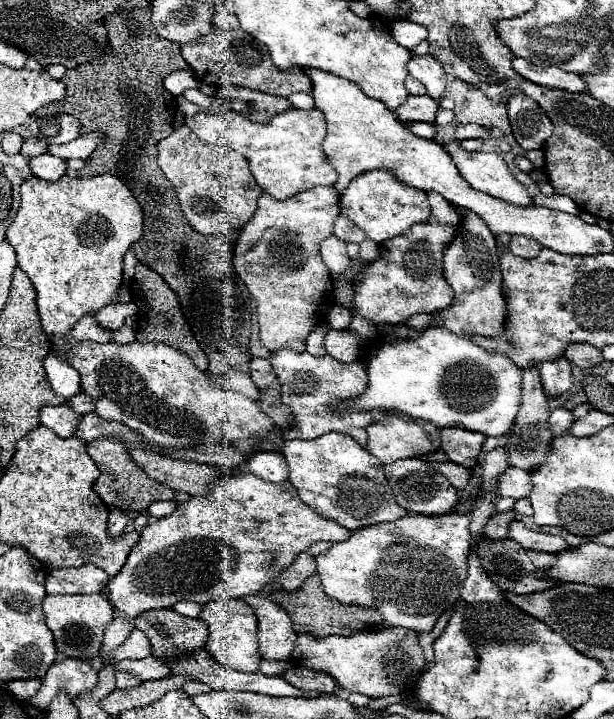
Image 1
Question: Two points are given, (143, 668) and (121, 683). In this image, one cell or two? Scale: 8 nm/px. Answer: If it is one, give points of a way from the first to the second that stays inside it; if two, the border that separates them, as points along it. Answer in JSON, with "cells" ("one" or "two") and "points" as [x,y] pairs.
{"cells":"two","points":[[116,670],[130,671],[131,673],[137,674],[143,681]]}

